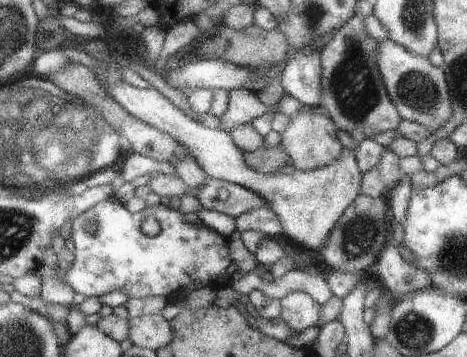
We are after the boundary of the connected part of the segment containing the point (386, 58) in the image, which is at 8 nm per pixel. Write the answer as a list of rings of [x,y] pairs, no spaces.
[[[388,39],[376,43],[375,61],[381,82],[401,120],[420,123],[431,133],[438,133],[451,113],[445,72],[433,66],[428,58],[414,54]]]

